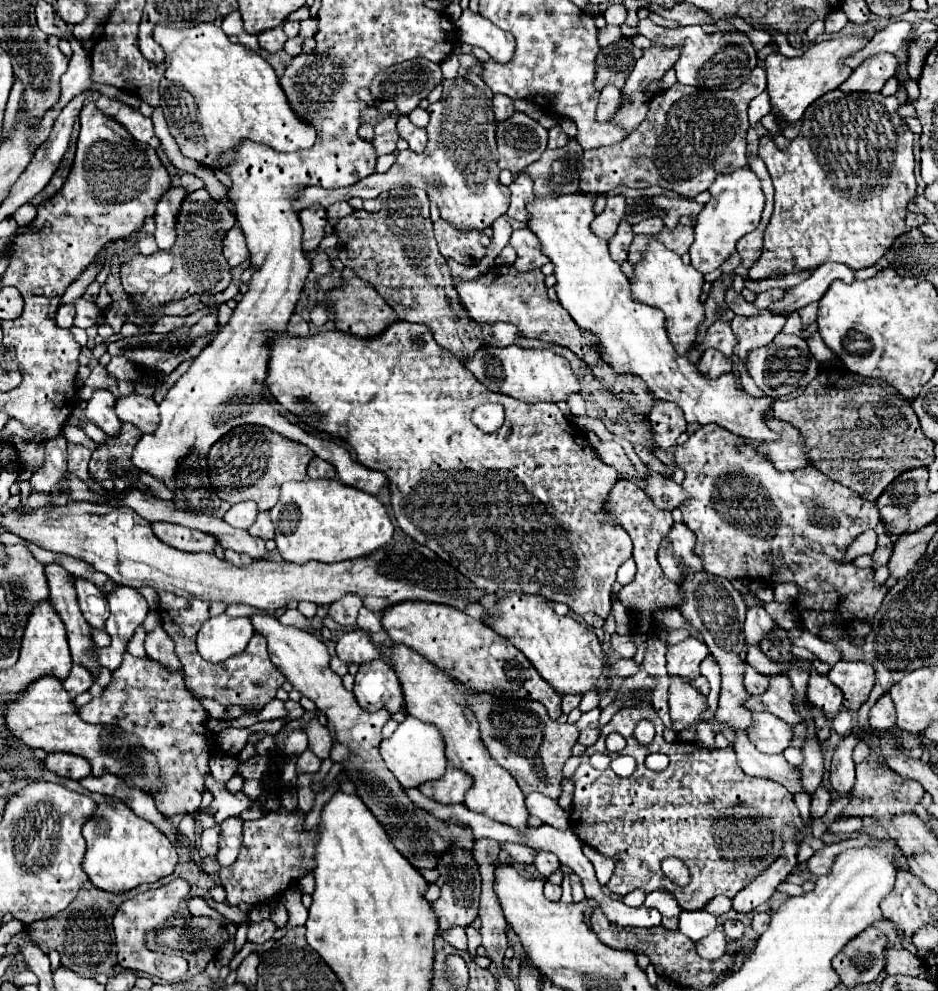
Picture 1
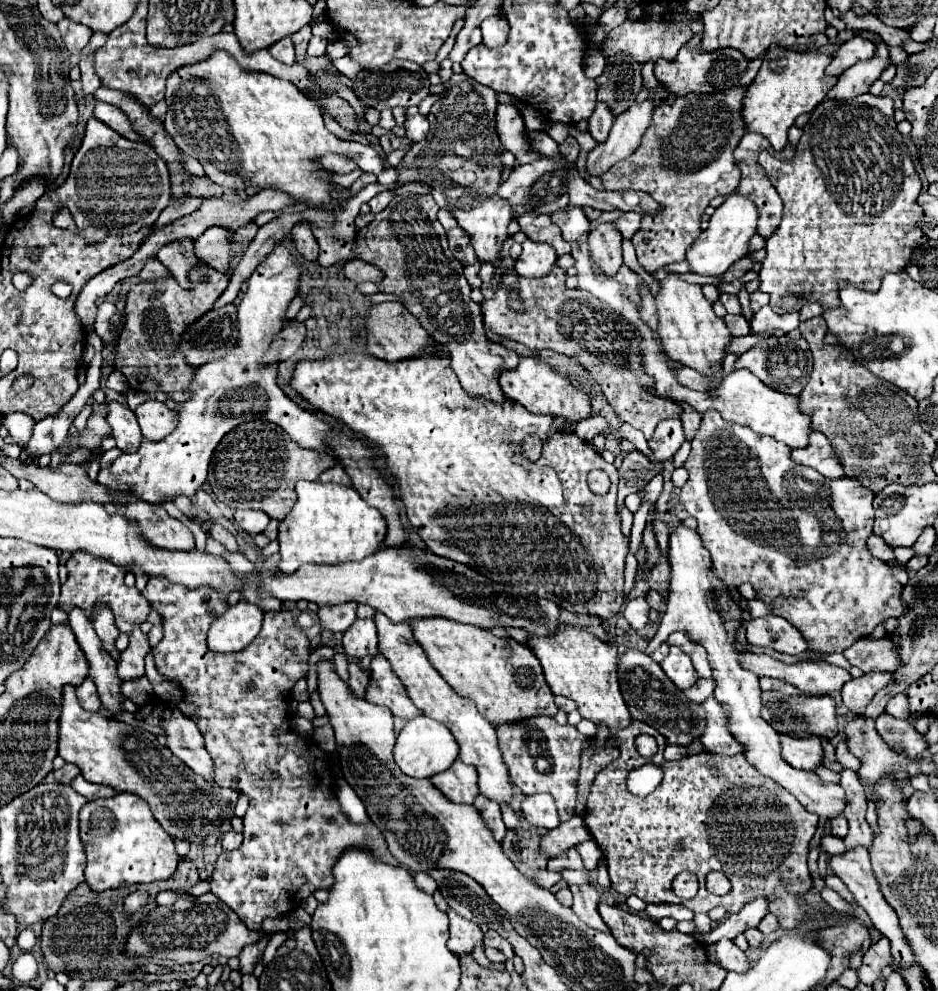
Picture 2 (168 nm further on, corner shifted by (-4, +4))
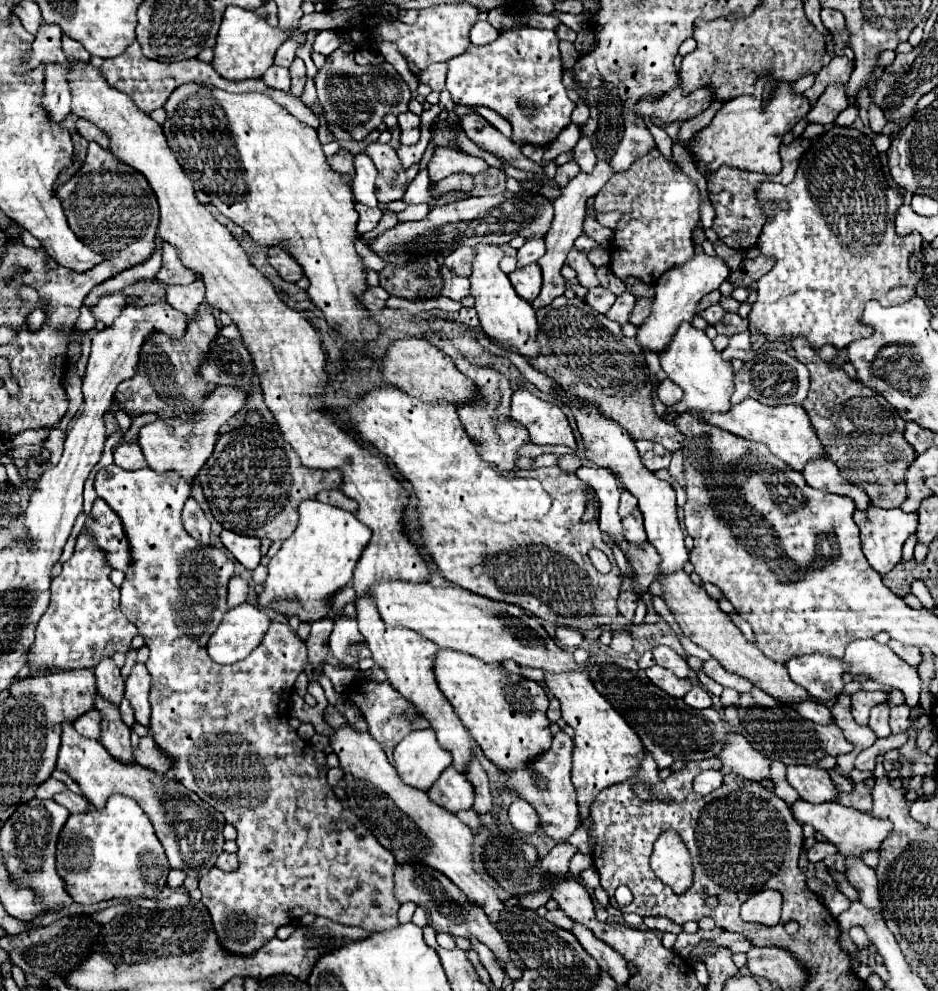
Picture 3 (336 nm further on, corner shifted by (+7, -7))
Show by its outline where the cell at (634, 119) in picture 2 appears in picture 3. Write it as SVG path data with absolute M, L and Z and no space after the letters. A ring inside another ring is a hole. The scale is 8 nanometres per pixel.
M598 160L594 170L590 174L586 172L580 172L578 176L574 176L564 188L562 188L562 194L554 200L554 220L552 220L552 226L548 230L548 234L544 236L546 240L546 254L538 260L540 268L542 268L542 276L544 276L544 284L542 284L542 292L538 294L538 298L532 302L534 308L540 308L540 306L546 306L550 304L556 296L562 296L564 294L564 278L560 276L560 268L564 266L564 260L568 256L568 252L572 250L574 246L574 240L578 236L584 234L582 230L582 224L584 224L584 218L586 218L586 200L590 196L596 196L600 192L600 188L614 176L614 170L610 166L610 162L606 160Z

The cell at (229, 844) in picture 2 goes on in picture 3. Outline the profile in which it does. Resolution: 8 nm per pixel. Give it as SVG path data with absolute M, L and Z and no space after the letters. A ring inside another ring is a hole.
M222 852L222 854L218 856L218 862L216 862L216 866L218 866L220 870L226 870L226 872L230 872L230 870L234 870L234 868L238 866L238 858L236 858L236 854Z

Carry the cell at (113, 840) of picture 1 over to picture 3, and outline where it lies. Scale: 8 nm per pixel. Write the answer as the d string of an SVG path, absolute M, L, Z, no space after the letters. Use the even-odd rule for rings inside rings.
M114 794L108 804L100 810L92 808L82 814L74 814L64 824L58 838L58 872L66 878L66 888L74 902L78 904L96 904L112 898L156 898L158 892L166 886L166 878L170 872L168 858L160 840L156 838L148 816L142 808L130 800L128 796Z

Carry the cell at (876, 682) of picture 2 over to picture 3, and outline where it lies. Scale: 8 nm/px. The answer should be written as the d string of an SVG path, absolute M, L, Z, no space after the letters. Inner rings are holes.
M858 690L850 696L852 700L852 716L858 724L868 724L868 714L874 706L882 704L886 700L886 692L876 690L876 692L868 692L868 690Z

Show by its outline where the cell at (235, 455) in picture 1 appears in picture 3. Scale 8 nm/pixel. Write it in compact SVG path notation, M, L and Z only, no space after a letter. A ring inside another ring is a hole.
M242 426L220 434L196 482L202 486L208 506L212 506L212 516L226 530L256 538L286 540L298 524L298 504L306 498L314 498L320 490L338 488L340 476L338 470L306 468L280 432Z

